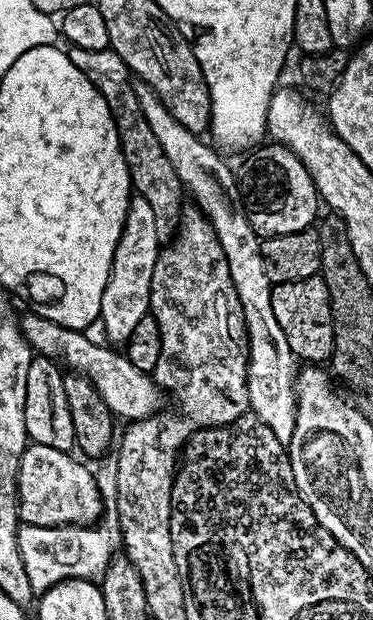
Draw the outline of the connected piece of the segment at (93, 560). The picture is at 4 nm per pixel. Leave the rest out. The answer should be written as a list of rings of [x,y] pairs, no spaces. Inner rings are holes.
[[[110,516],[106,526],[97,528],[90,526],[28,526],[18,527],[18,543],[20,544],[20,560],[24,560],[24,572],[28,572],[28,580],[36,592],[45,592],[53,586],[59,586],[61,582],[67,582],[73,578],[83,578],[85,582],[94,582],[101,579],[102,574],[108,568],[111,558],[122,546],[122,533],[118,531],[117,517]]]

